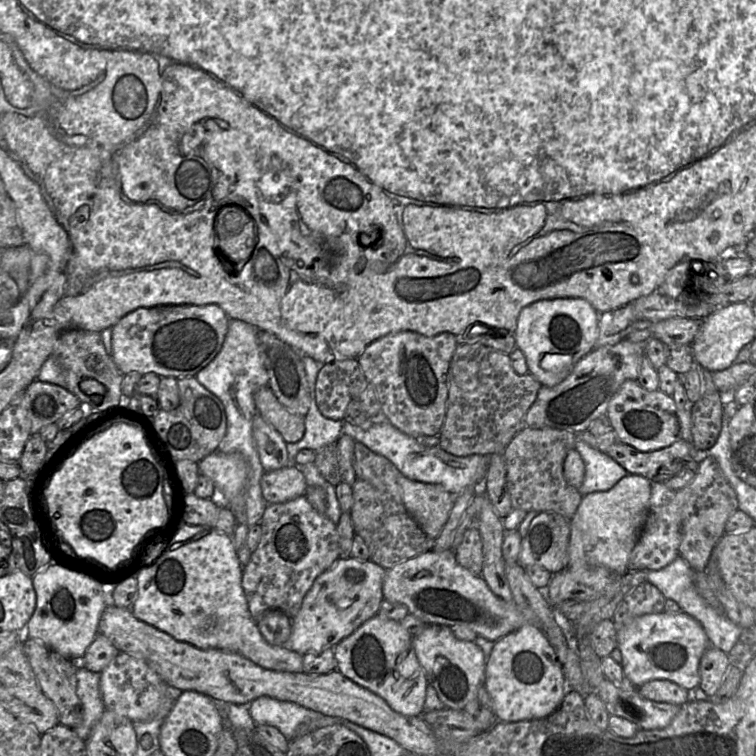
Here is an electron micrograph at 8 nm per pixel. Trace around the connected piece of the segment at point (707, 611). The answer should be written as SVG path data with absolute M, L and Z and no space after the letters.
M678 556L669 565L660 570L638 571L642 571L645 574L646 583L656 586L666 599L675 601L680 606L682 612L692 616L702 625L710 646L719 648L726 653L730 652L743 629L729 620L723 612L710 606L699 594L694 583L696 571L682 557Z

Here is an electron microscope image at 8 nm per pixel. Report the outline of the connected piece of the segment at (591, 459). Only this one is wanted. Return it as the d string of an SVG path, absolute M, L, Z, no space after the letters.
M577 435L575 449L580 454L585 476L578 491L583 495L608 491L629 473L607 454L591 447Z

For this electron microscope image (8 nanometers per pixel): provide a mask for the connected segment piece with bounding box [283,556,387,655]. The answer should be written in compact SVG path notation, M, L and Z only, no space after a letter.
M340 557L318 576L306 593L297 615L291 620L291 632L283 647L305 654L334 647L362 623L375 616L383 601L386 569L369 560Z

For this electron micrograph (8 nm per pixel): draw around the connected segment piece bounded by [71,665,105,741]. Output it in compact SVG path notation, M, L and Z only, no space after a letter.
M79 665L76 679L76 694L83 708L83 719L81 724L71 729L85 741L105 711L105 706L100 690L100 673L92 672Z

